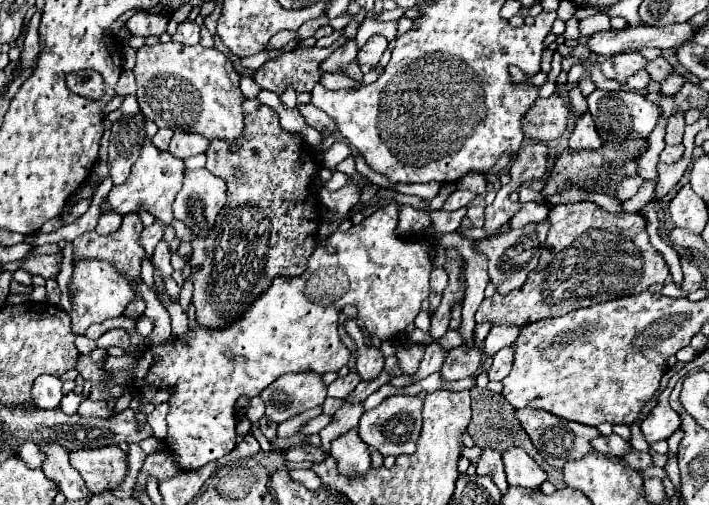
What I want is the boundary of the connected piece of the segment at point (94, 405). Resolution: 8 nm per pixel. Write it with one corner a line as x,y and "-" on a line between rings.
90,398
82,400
76,414
84,416
84,418
92,418
92,416
100,416
100,418
108,418
112,416
112,410
108,410
108,404
106,402
94,402

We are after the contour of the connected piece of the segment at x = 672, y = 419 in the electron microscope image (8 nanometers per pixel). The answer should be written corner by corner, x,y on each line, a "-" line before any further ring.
690,362
669,380
666,390
658,396
654,410
648,414
646,420
642,420
640,428
648,444
658,442
658,440
668,440
670,434
674,434
680,428
680,416
670,408
669,396
678,380
689,370

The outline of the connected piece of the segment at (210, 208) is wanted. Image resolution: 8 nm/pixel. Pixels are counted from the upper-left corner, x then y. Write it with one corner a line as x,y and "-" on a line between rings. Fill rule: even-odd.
206,168
184,172
184,182
172,204
174,218
182,220
198,238
206,238
216,214
226,204
226,182

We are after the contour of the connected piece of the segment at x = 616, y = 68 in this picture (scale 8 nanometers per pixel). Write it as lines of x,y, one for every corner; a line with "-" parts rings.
640,52
614,54
602,62
602,72
606,74
606,78
614,78
618,82
624,82
628,76
646,68
646,64
648,64
648,60

